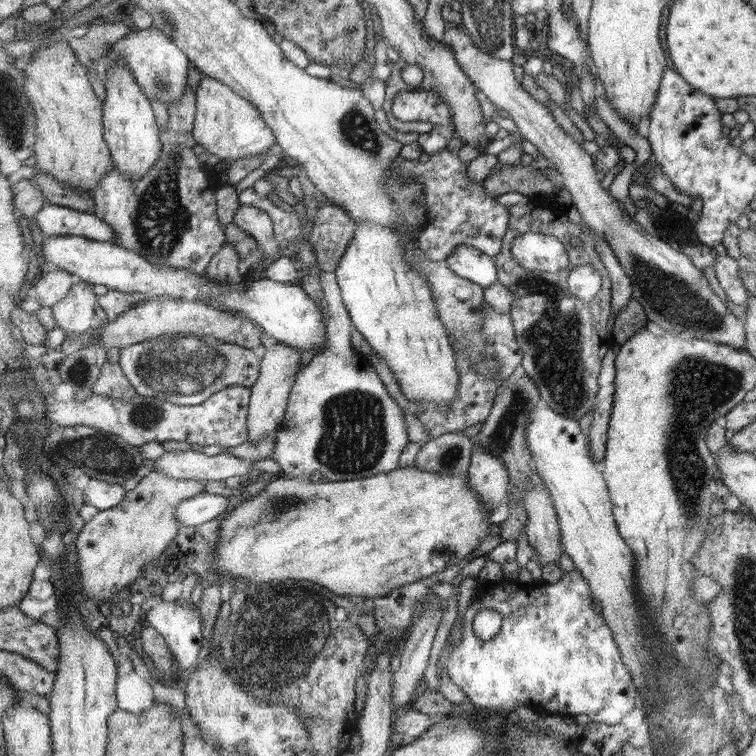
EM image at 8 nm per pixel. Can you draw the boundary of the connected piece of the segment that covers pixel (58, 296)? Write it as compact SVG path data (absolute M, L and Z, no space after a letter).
M45 267L40 280L34 286L34 292L43 307L53 307L69 294L76 282L77 279L64 270Z

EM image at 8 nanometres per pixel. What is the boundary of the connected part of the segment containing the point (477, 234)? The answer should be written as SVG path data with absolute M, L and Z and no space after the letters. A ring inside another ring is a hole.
M447 148L430 157L406 160L400 155L393 160L391 174L409 176L423 186L427 224L418 234L418 246L426 257L446 261L456 248L470 246L487 256L500 255L501 244L509 231L510 208L497 205L498 196L488 196L483 184L470 182L467 166Z

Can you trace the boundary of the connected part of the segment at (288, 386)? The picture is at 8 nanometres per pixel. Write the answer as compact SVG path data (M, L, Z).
M272 344L263 348L263 359L261 362L261 378L254 383L252 394L249 398L248 431L249 441L258 442L273 434L284 420L288 404L288 397L292 390L296 374L302 366L300 358L302 351L284 344Z

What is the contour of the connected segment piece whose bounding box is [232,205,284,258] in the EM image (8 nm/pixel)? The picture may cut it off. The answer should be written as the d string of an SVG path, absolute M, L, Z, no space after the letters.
M240 206L234 214L232 223L257 240L260 253L263 257L278 256L279 249L284 245L275 240L274 228L270 216L254 206Z

